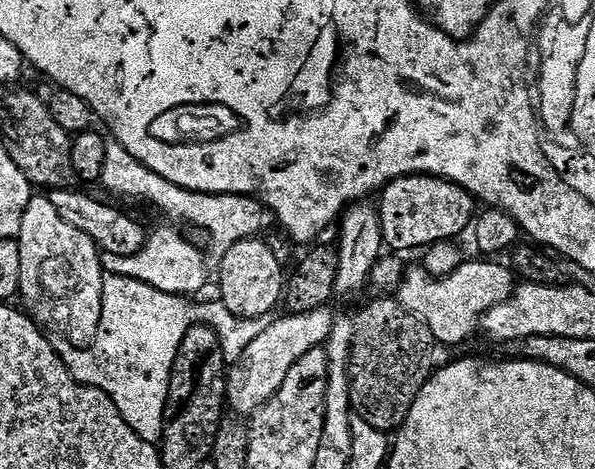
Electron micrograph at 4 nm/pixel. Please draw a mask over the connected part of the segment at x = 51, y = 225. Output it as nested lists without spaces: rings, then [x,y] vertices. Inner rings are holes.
[[[44,194],[31,195],[24,210],[17,234],[20,250],[20,282],[18,291],[23,300],[25,311],[31,320],[43,329],[55,332],[55,337],[66,340],[74,348],[88,347],[97,336],[101,320],[102,295],[104,294],[105,275],[102,269],[103,253],[99,251],[92,238],[75,226],[70,226],[60,218],[49,197]]]

